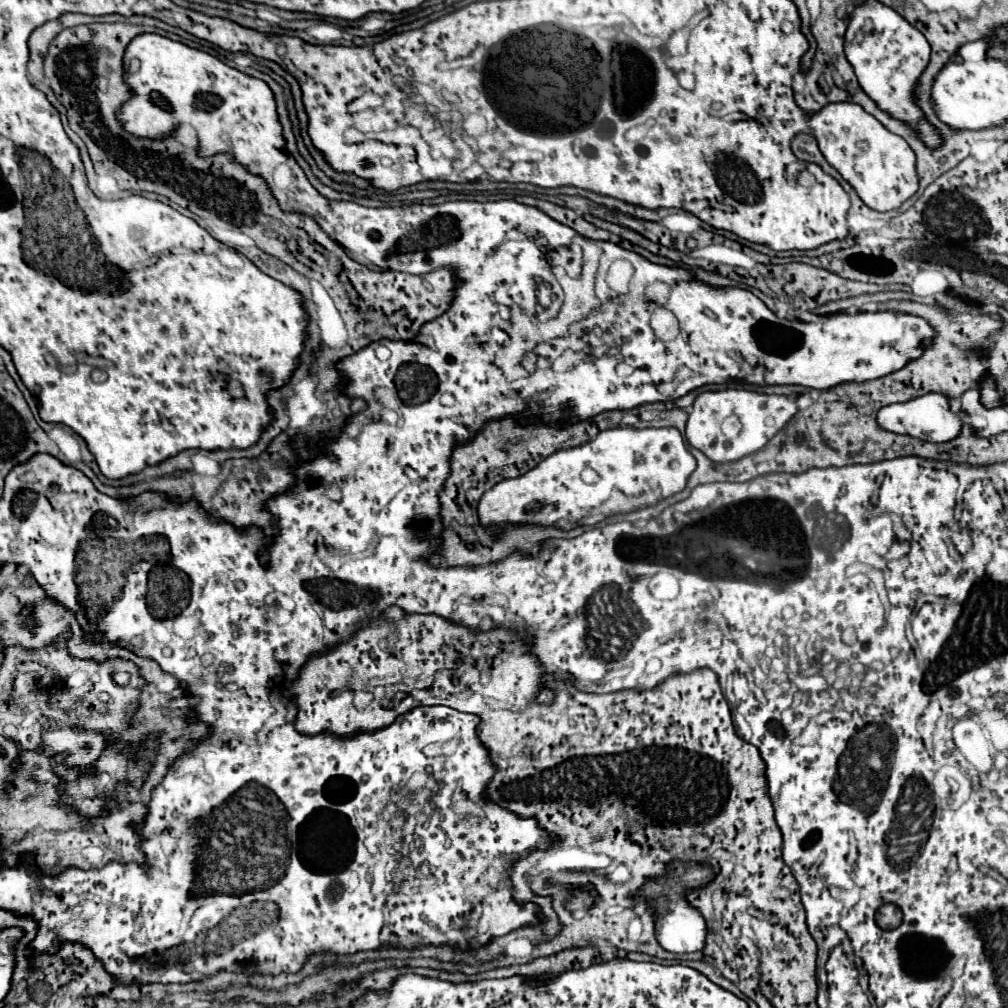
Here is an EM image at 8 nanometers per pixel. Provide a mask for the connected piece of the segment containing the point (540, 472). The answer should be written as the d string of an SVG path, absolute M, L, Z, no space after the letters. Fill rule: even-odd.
M614 427L578 447L558 449L528 473L494 485L478 503L478 519L484 529L542 525L568 531L578 525L594 525L610 515L650 507L680 493L694 469L696 461L678 429ZM584 469L594 469L598 481L584 483L580 477Z

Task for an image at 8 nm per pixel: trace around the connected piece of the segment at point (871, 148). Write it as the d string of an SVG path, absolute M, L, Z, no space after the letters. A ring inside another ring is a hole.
M826 111L826 133L830 137L816 137L822 155L854 187L858 197L870 209L874 211L898 209L906 199L910 199L918 191L914 151L902 137L884 129L884 125L878 123L870 113ZM860 141L862 145L868 145L866 151L858 147Z

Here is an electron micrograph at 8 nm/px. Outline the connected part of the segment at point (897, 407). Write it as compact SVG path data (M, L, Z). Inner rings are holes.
M928 393L928 395L922 395L922 397L910 399L906 403L886 405L878 411L878 423L886 431L910 435L910 437L916 437L916 439L922 439L922 441L932 441L932 443L942 443L942 441L954 439L960 433L962 417L964 417L962 413L950 411L948 397L944 397L940 393Z

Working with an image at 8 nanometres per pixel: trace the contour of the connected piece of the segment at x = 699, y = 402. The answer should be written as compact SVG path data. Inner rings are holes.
M726 389L726 391L704 391L696 397L686 424L688 443L702 451L712 461L736 461L744 455L750 455L762 449L796 413L796 403L782 395L764 395L744 389ZM736 419L736 431L724 431L724 423Z

